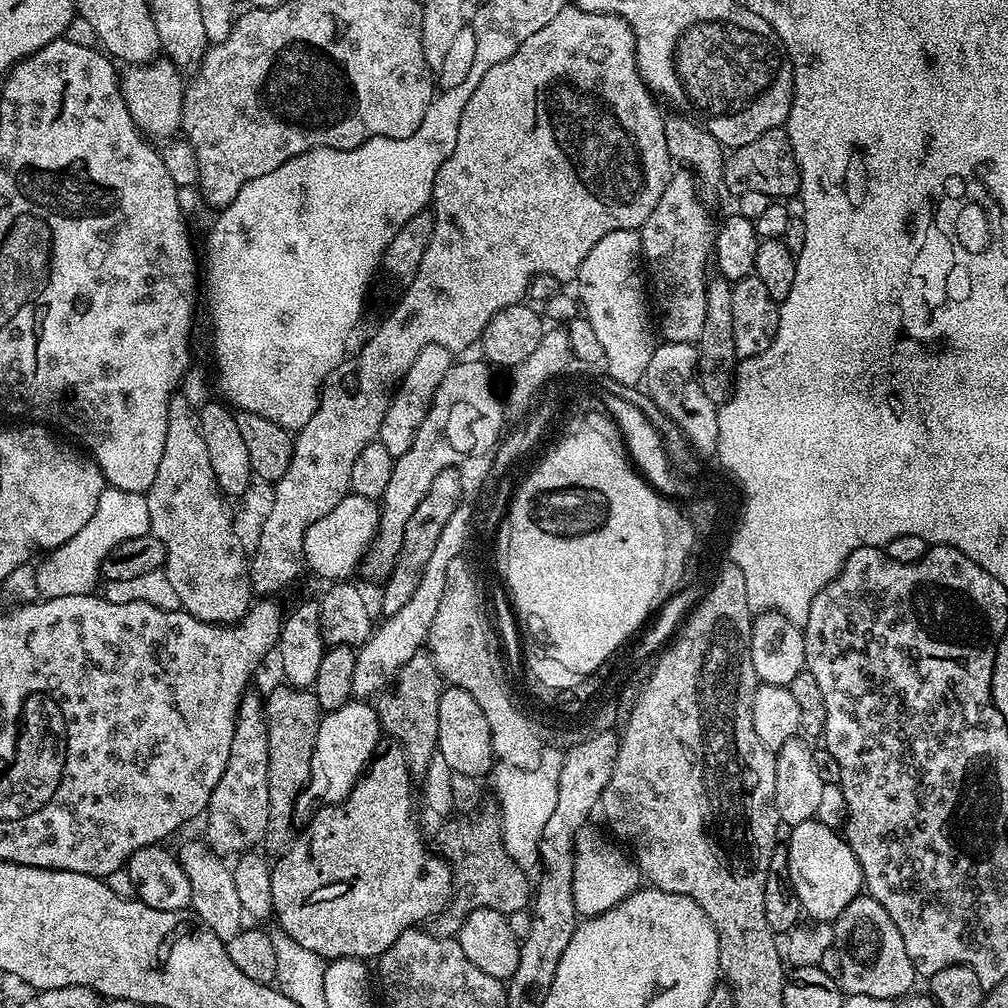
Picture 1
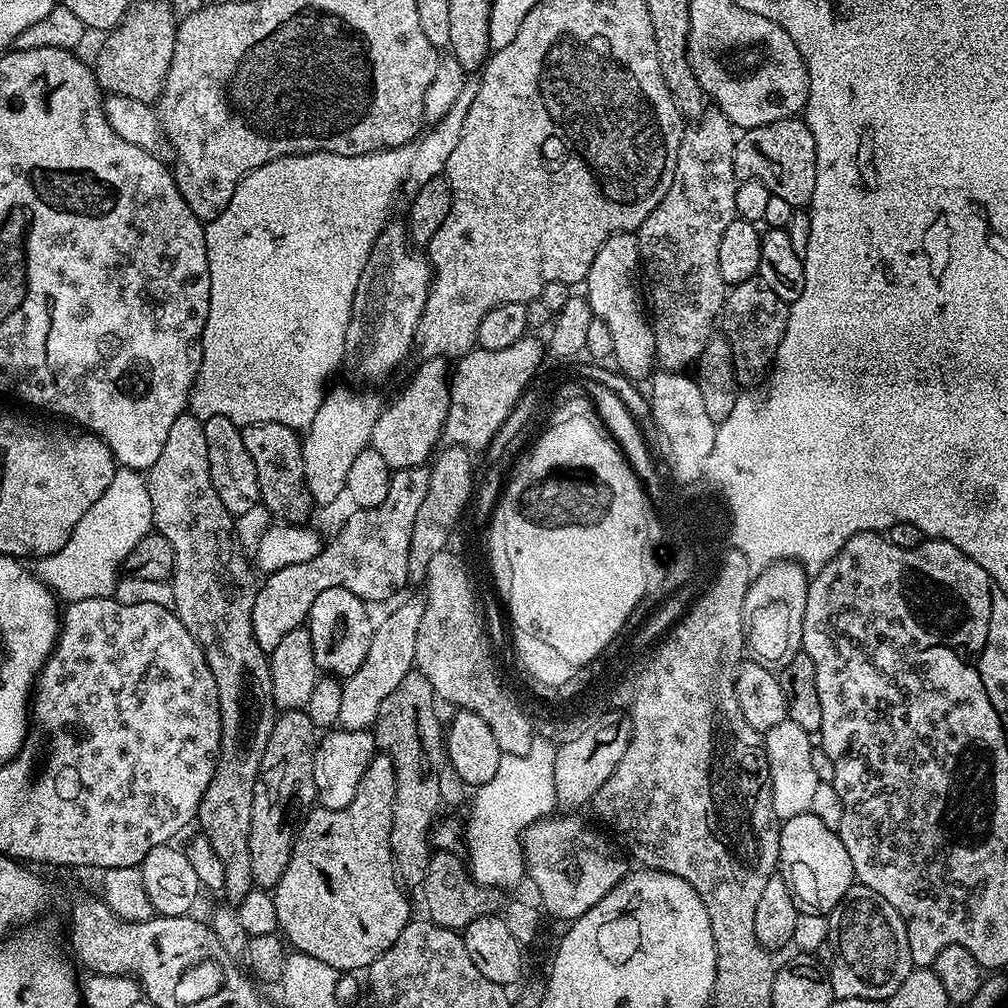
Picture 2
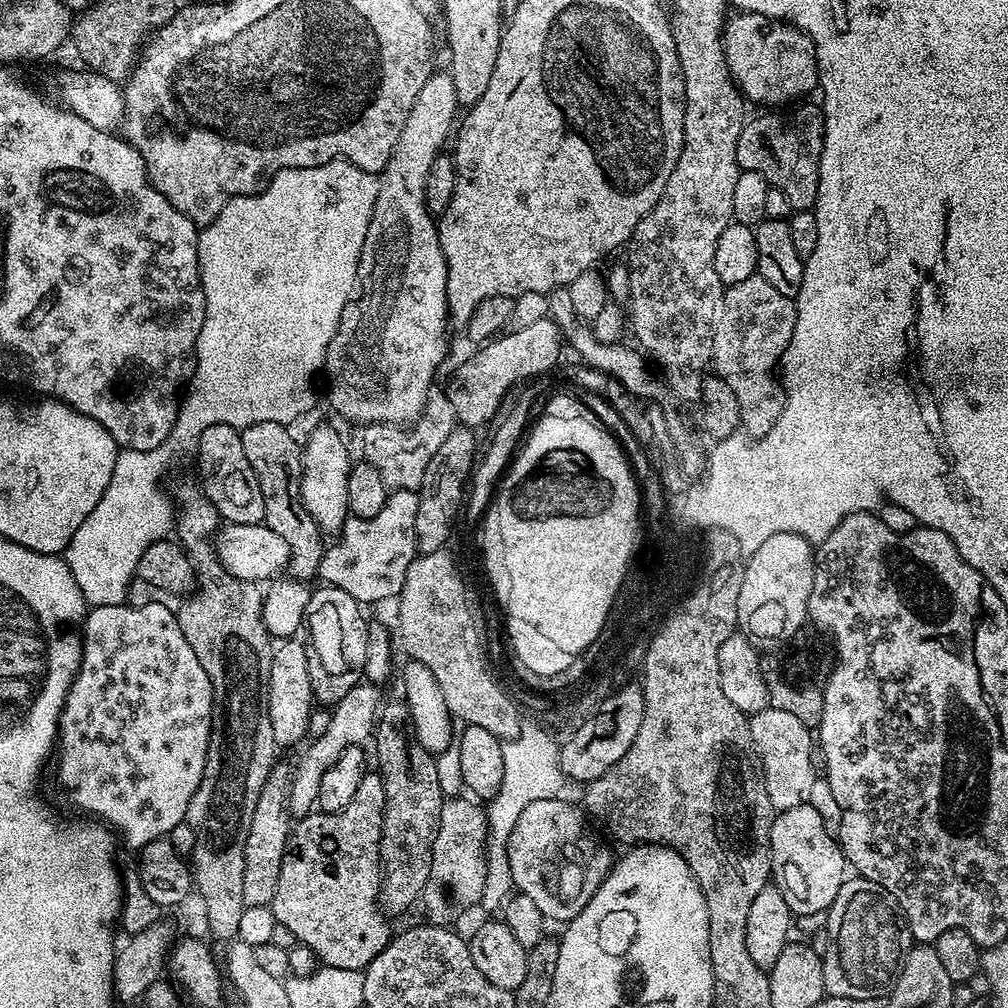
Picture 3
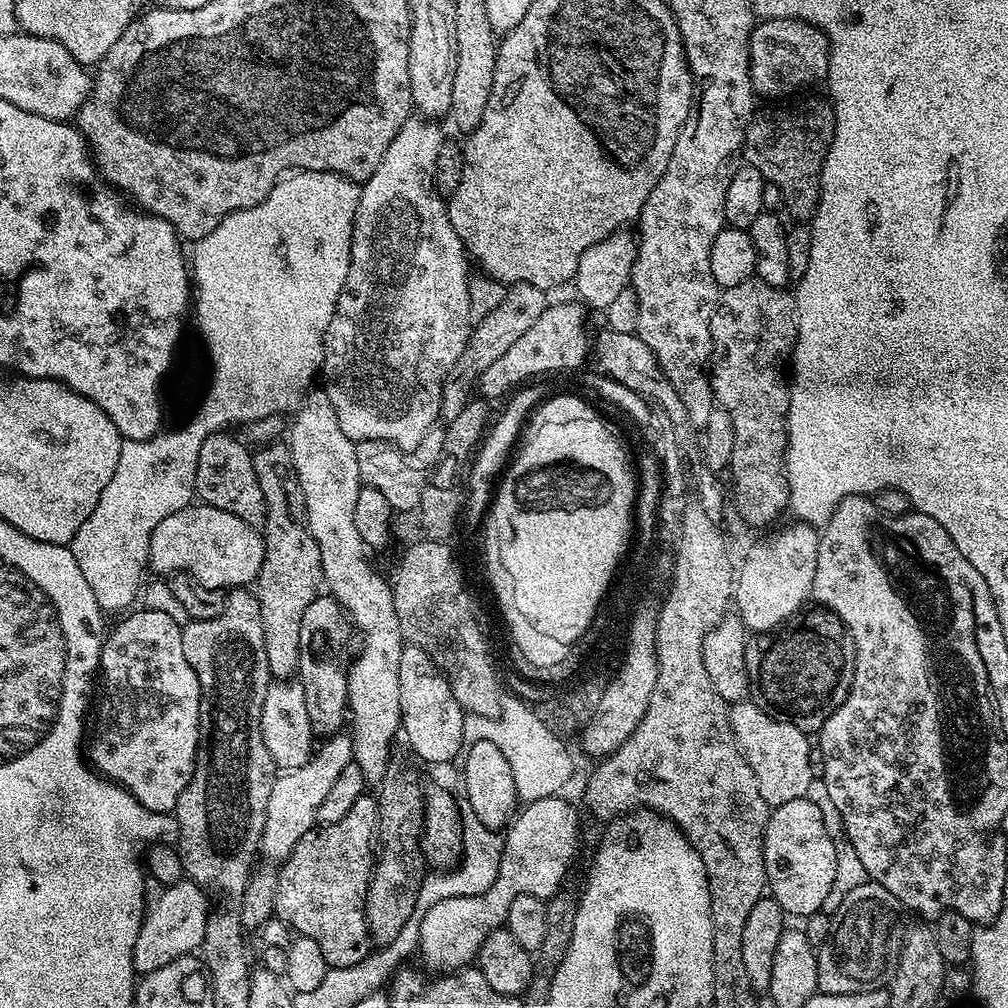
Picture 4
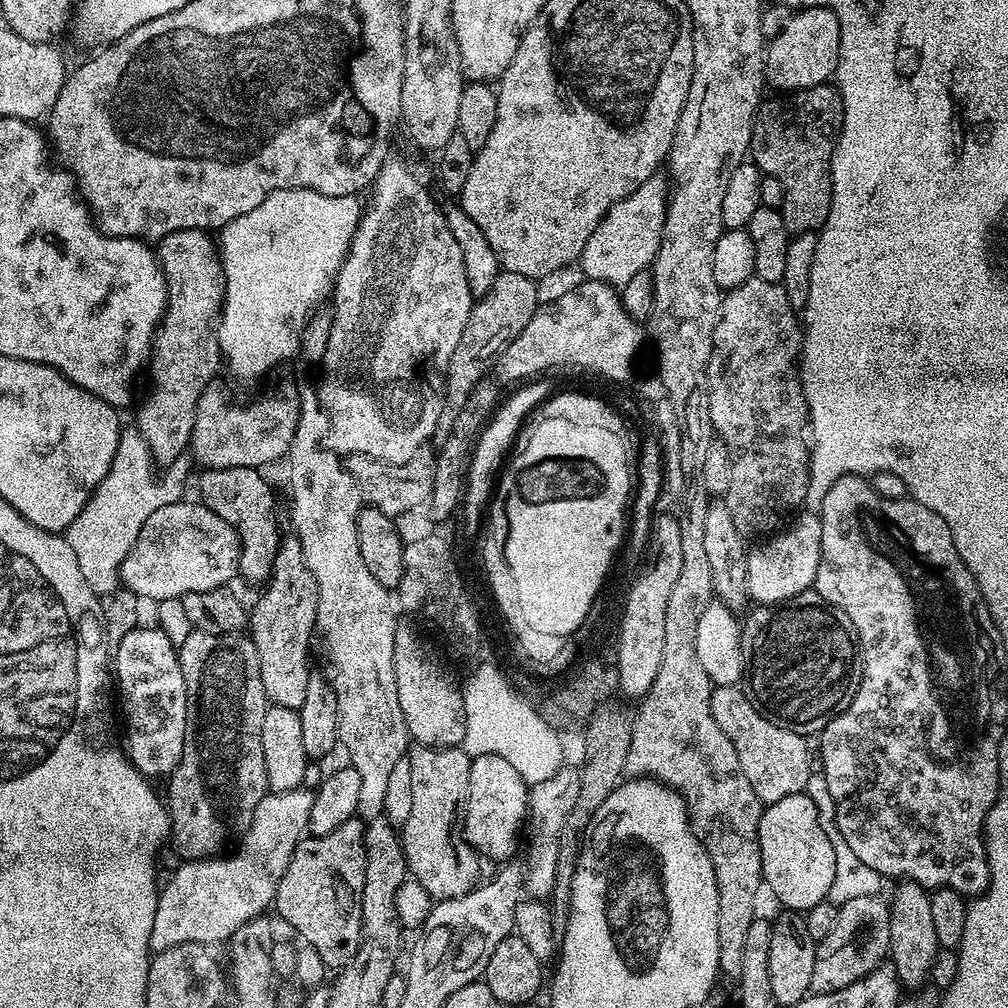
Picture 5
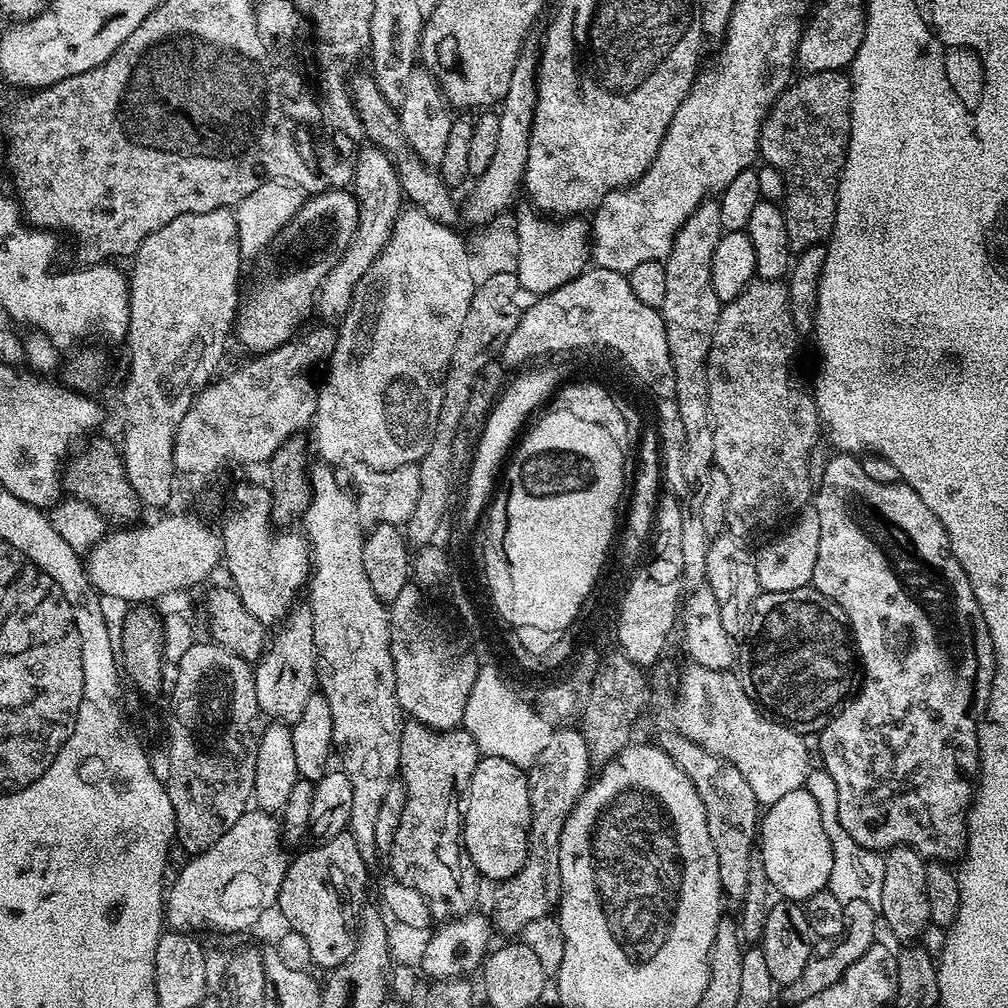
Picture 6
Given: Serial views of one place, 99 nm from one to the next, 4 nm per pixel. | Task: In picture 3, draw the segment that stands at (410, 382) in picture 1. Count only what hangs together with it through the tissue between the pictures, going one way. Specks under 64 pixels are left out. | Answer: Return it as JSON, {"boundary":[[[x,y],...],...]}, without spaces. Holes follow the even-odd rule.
{"boundary":[[[433,390],[428,393],[428,401],[420,414],[419,420],[411,426],[403,424],[369,424],[364,432],[364,456],[367,463],[382,474],[382,482],[386,482],[389,490],[397,488],[419,489],[422,478],[426,474],[426,466],[430,466],[432,456],[446,442],[446,434],[450,434],[458,426],[456,411],[450,402],[447,391]]]}

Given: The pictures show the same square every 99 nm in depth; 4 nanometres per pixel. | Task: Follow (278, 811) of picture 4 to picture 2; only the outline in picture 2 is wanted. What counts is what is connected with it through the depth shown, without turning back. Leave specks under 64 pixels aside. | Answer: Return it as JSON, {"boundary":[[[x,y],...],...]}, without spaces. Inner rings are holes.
{"boundary":[[[423,599],[408,600],[405,604],[400,604],[384,621],[377,623],[372,630],[370,638],[370,650],[366,650],[366,659],[363,660],[362,666],[354,670],[342,683],[342,706],[338,710],[340,719],[339,727],[346,730],[368,730],[373,727],[378,718],[378,710],[382,710],[382,702],[390,698],[390,690],[406,678],[406,674],[413,671],[416,655],[414,654],[414,642],[418,642],[418,622],[422,622],[422,610],[424,609]]]}

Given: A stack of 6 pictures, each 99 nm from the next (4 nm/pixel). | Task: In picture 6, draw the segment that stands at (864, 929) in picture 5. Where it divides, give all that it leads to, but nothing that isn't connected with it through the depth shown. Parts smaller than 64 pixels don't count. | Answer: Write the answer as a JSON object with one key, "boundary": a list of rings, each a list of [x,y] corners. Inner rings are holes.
{"boundary":[[[849,900],[844,906],[844,929],[842,934],[838,934],[829,940],[816,940],[812,946],[810,962],[806,962],[806,970],[802,970],[802,975],[794,978],[794,982],[783,985],[784,1000],[792,1006],[798,1006],[806,1002],[806,998],[814,998],[814,994],[822,994],[826,986],[834,986],[842,974],[870,950],[872,944],[877,943],[876,922],[878,924],[877,909],[870,902],[858,902]]]}

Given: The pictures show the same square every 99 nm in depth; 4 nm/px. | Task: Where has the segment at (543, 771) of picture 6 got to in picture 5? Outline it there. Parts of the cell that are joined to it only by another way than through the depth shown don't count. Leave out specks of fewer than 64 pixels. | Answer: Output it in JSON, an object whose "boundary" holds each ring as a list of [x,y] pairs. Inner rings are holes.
{"boundary":[[[562,766],[550,778],[531,785],[528,795],[528,864],[524,874],[527,893],[535,899],[549,899],[552,894],[558,867],[558,844],[566,818],[574,808],[579,794],[579,771]]]}

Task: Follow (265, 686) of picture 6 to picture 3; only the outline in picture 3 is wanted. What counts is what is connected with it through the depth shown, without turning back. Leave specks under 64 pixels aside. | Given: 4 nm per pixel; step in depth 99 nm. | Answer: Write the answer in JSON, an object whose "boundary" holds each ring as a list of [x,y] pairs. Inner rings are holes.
{"boundary":[[[262,422],[243,429],[240,437],[242,450],[246,450],[246,458],[250,458],[250,466],[262,490],[262,522],[270,530],[274,530],[275,534],[280,534],[289,544],[290,558],[287,562],[287,571],[296,578],[309,578],[308,576],[317,575],[324,557],[326,540],[300,497],[300,479],[304,473],[302,444],[299,439],[296,441],[292,437],[292,430],[287,424]]]}

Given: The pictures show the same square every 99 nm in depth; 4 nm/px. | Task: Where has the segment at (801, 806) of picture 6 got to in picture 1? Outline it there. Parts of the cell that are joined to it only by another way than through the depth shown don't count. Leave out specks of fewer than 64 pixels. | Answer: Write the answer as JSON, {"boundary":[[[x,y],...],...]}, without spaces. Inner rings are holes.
{"boundary":[[[814,818],[791,825],[789,832],[788,877],[798,894],[803,915],[813,921],[835,922],[864,888],[864,875],[854,850],[850,850],[847,839],[837,829],[822,826]]]}

